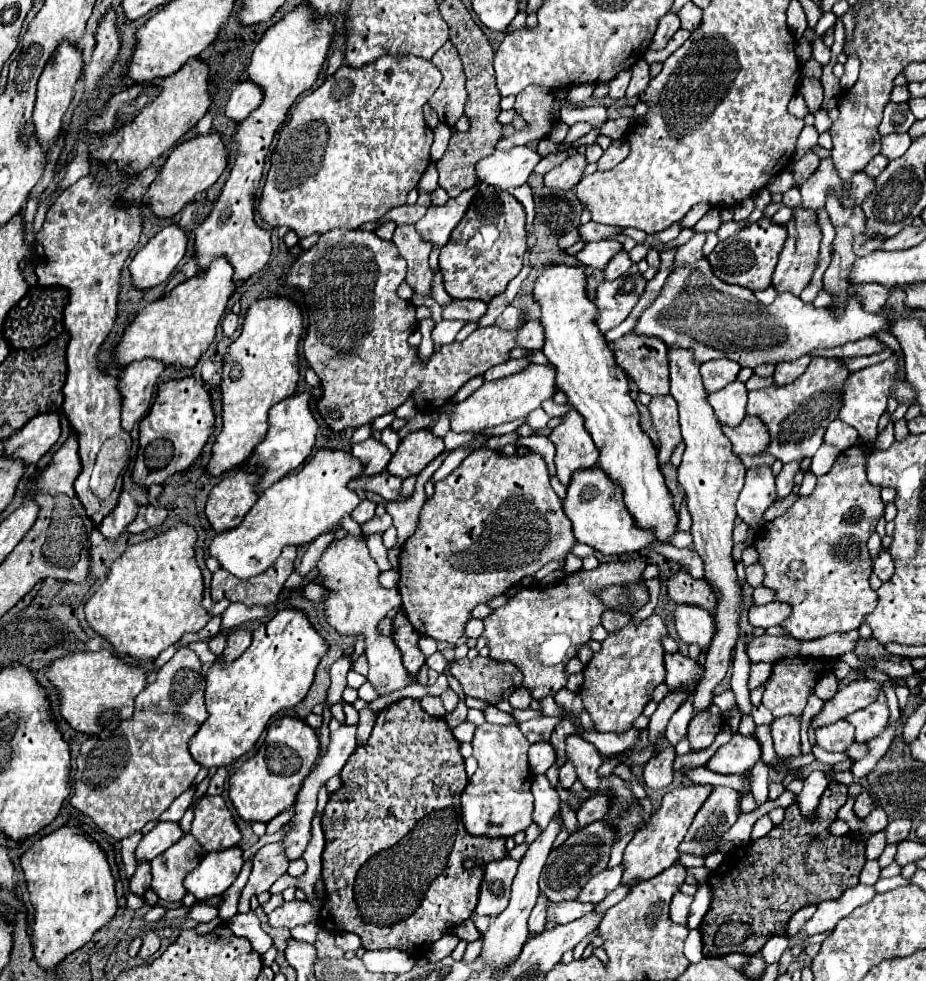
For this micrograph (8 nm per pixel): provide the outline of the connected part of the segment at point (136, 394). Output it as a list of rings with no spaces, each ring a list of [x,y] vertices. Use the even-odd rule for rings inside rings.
[[[139,360],[131,362],[119,376],[117,388],[121,392],[121,426],[127,432],[131,432],[133,426],[147,414],[153,396],[153,386],[163,370],[163,362]]]

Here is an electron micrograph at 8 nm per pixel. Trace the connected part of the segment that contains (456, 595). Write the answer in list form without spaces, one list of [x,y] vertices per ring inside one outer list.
[[[479,448],[475,452],[471,452],[447,478],[443,478],[441,482],[435,484],[435,494],[423,504],[421,514],[419,514],[419,524],[417,530],[411,538],[405,540],[401,554],[399,554],[399,574],[401,580],[397,584],[397,590],[403,598],[403,610],[409,618],[409,622],[413,624],[413,628],[423,634],[423,636],[431,636],[437,642],[447,642],[447,644],[457,644],[457,640],[465,634],[465,624],[471,618],[471,610],[479,604],[487,604],[491,598],[505,594],[511,586],[515,586],[523,576],[531,576],[535,574],[539,568],[543,568],[547,562],[551,560],[565,560],[565,556],[571,552],[575,544],[573,532],[571,532],[571,524],[569,518],[563,512],[561,500],[557,498],[557,494],[553,492],[551,484],[549,484],[549,474],[547,474],[547,464],[541,458],[541,454],[537,452],[527,452],[525,456],[501,456],[495,450],[489,448]]]

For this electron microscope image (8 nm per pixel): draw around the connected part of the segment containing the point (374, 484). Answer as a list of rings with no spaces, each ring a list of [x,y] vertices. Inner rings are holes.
[[[381,472],[375,476],[361,476],[361,478],[349,482],[353,492],[359,492],[359,490],[373,492],[373,494],[381,496],[383,500],[393,500],[399,494],[401,484],[403,484],[403,480],[399,480],[397,476],[391,476],[387,472]]]

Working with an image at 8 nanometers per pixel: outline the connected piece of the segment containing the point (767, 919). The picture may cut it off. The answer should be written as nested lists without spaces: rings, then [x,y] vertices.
[[[829,782],[817,808],[817,820],[805,820],[799,806],[793,804],[785,810],[783,824],[775,826],[767,836],[725,854],[721,866],[709,874],[713,904],[701,922],[703,930],[699,926],[705,956],[731,952],[753,956],[769,938],[787,932],[787,922],[797,910],[807,904],[835,900],[847,888],[859,884],[865,844],[851,836],[835,838],[829,834],[829,824],[845,802],[847,786]]]

